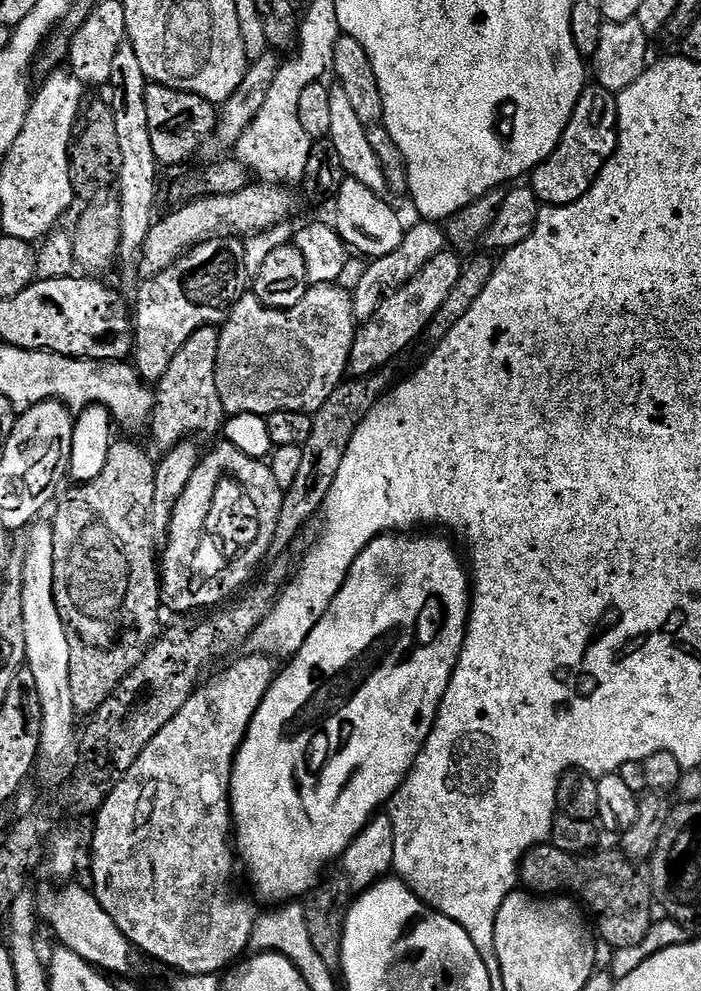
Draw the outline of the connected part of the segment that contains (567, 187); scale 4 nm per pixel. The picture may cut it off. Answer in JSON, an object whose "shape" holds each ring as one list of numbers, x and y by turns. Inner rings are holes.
{"shape":[[599,86,585,87,554,154,550,154,550,158,546,158,530,173,530,187,540,199,541,205,573,204,587,194,608,159,614,154,617,126,616,96]]}

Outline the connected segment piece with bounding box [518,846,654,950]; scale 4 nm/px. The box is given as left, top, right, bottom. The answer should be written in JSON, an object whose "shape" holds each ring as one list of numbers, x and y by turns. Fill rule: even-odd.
{"shape":[[551,846,532,848,524,855,518,876,523,887,533,894,561,892,579,901,590,916,592,911,591,919,594,921,595,931,601,941,604,939,609,944,609,949,638,946,646,938,654,923,651,879,645,873,643,876,636,869,639,867,627,856,617,854,615,851,614,853,600,851,576,855,563,853,562,850]]}

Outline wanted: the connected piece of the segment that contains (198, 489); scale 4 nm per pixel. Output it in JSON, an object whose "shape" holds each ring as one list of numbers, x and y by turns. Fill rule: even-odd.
{"shape":[[220,442,220,445,208,457,205,455,199,461,194,474,191,475,190,482,187,483,182,496,178,498,177,505,174,506,168,539,160,554,158,571,163,607,167,611,170,609,174,612,192,612,208,606,214,608,229,601,232,598,230,596,238,588,243,589,254,578,252,576,259,564,268,560,268,547,274,538,274,530,277,527,278,514,281,513,284,494,285,488,278,486,277,480,274,479,272,465,267,459,250,458,246,454,242,454,242,450,238,450,238,446,227,442],[224,477,232,477,244,489,258,522,258,536,252,545,239,554,233,566,227,566,226,569,219,572,218,576,202,580,202,574,198,570,198,573,192,574,194,580,189,580,187,563,191,563,200,540,204,536,207,514,214,499,215,487]]}

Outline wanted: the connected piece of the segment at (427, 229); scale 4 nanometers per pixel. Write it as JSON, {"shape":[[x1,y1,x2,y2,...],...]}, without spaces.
{"shape":[[416,223,420,224,414,225,413,228,411,225,405,231,402,246,398,246,398,250,394,250,394,254,375,257,365,267,364,273,355,281,356,289,353,287,350,295,352,297,352,310,357,321,363,322,370,319,374,310,378,310,380,303,390,293,401,288,406,282,410,282,410,278,414,278,414,274,418,274,418,270,422,270,422,266,426,266,426,262,430,262,430,258,434,258,434,254,445,251,446,232,439,223]]}

